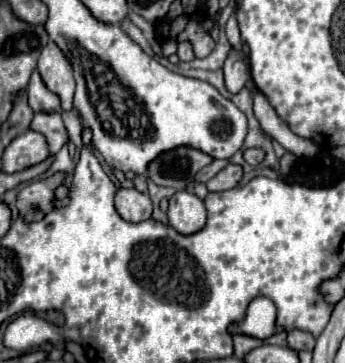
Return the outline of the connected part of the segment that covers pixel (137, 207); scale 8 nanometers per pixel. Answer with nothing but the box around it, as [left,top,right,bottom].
[114,189,152,223]

